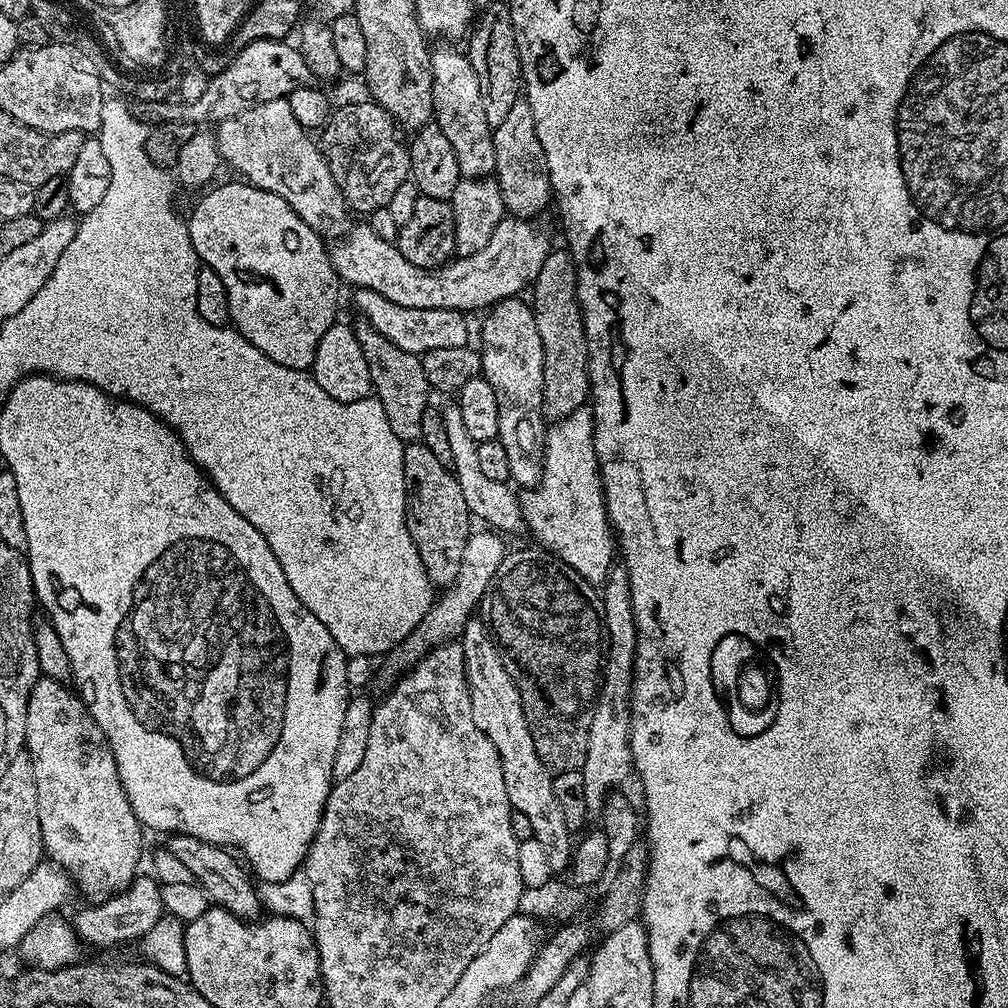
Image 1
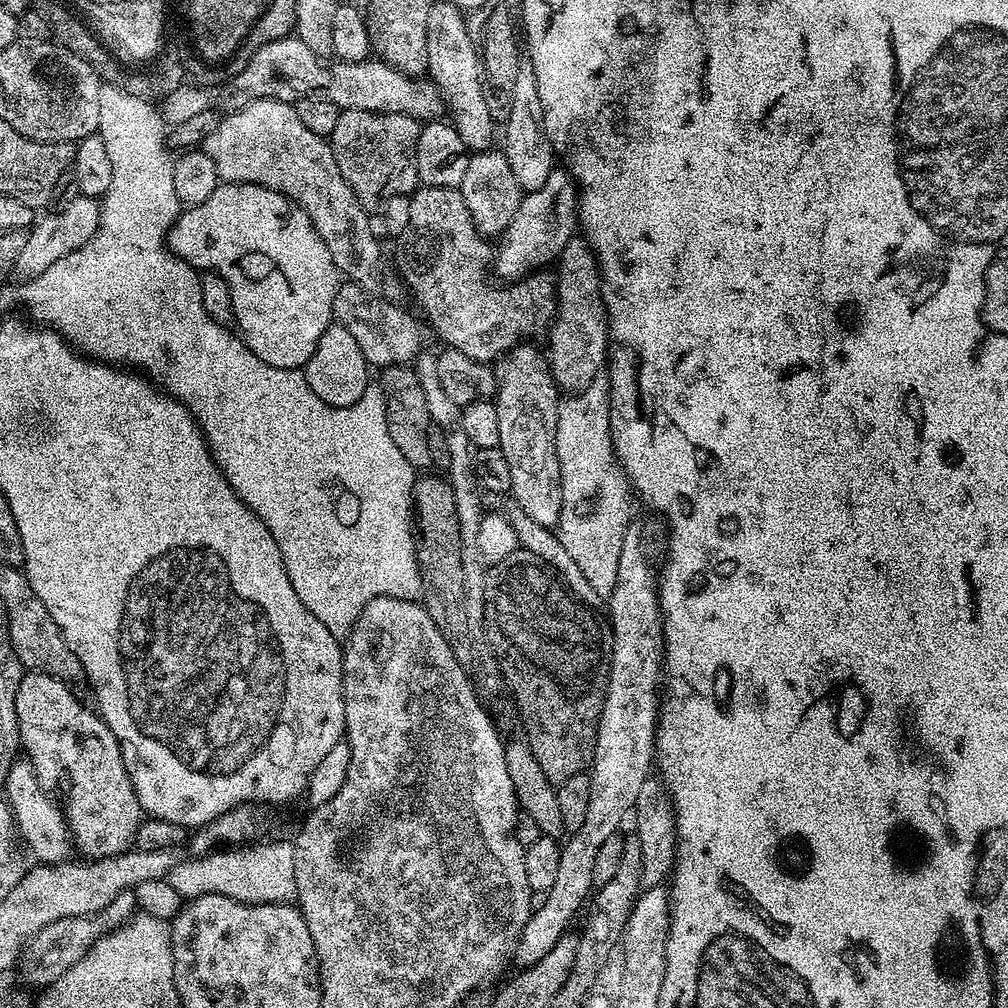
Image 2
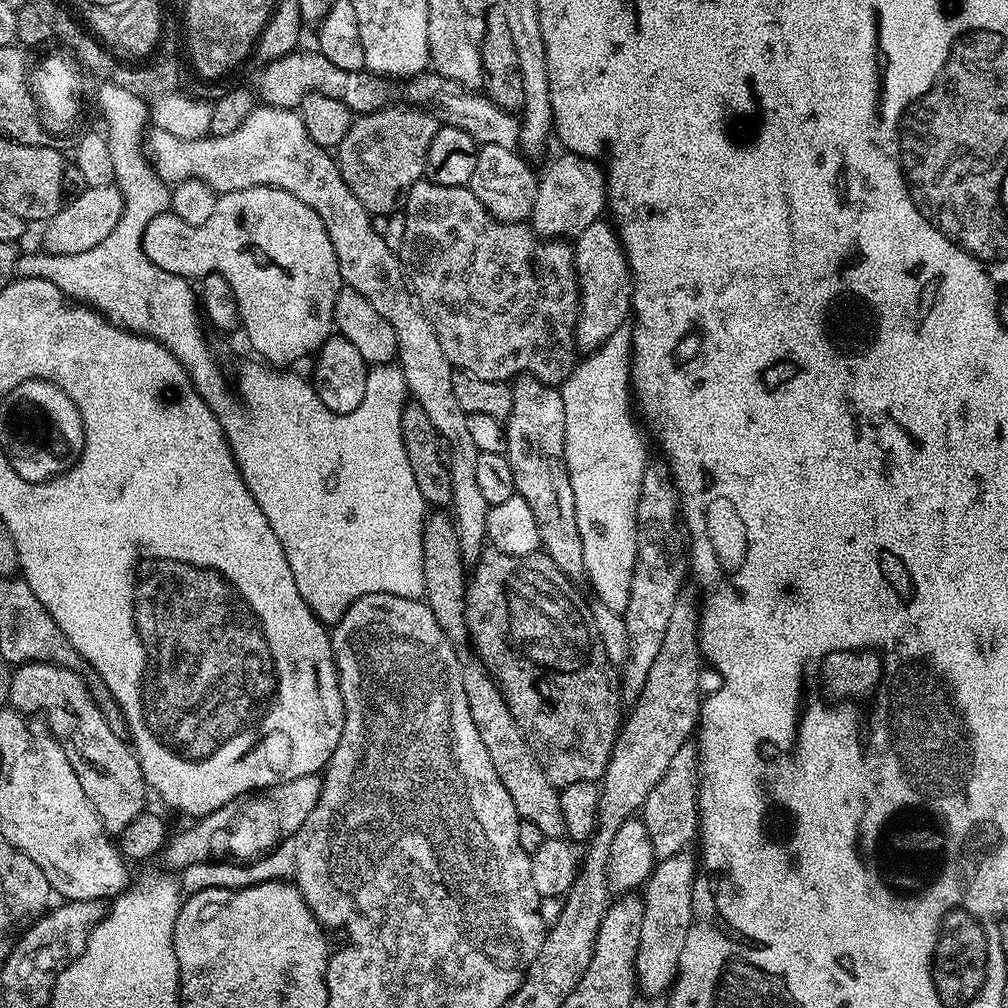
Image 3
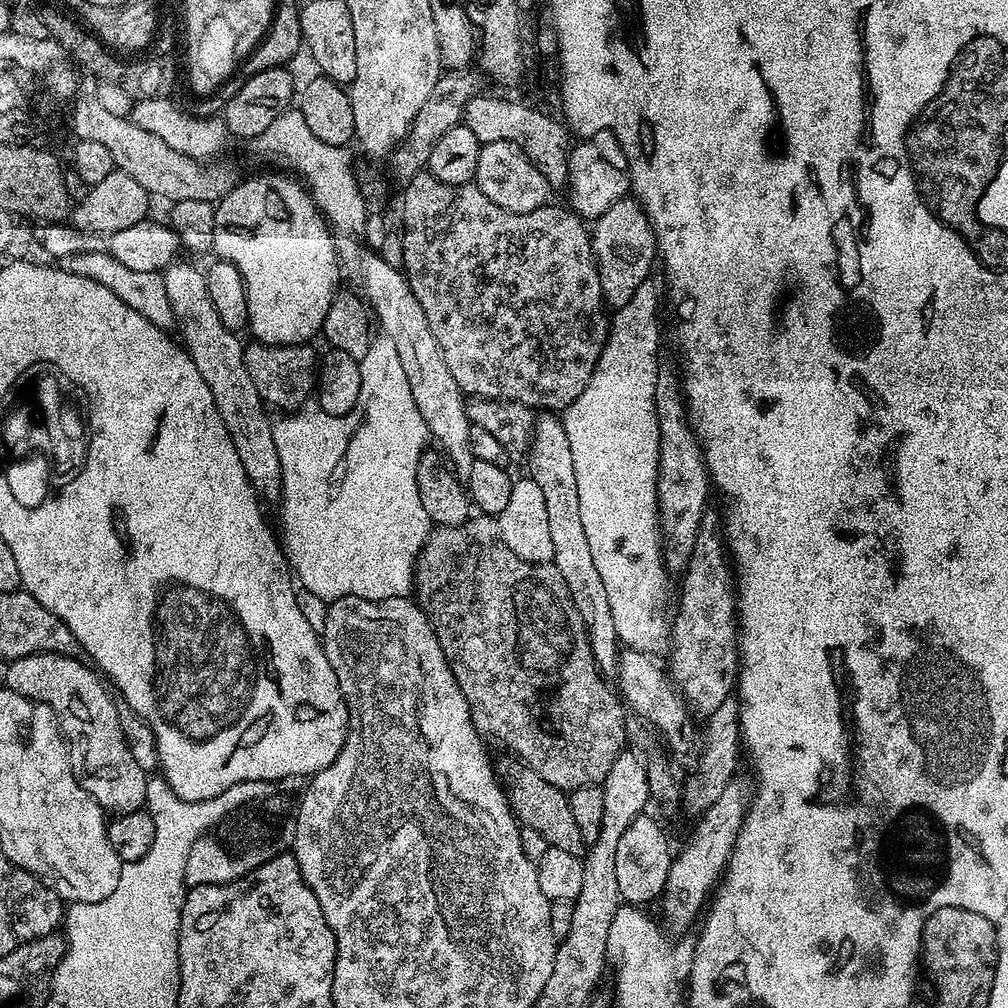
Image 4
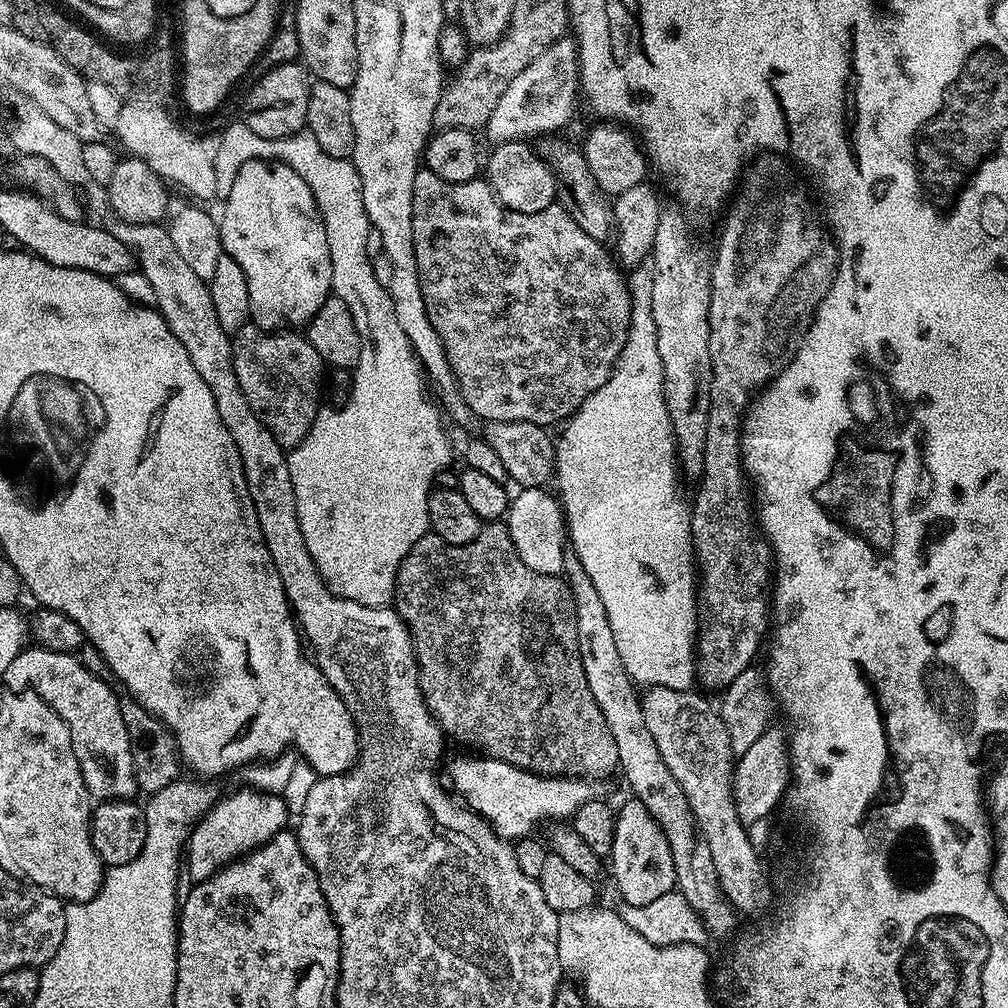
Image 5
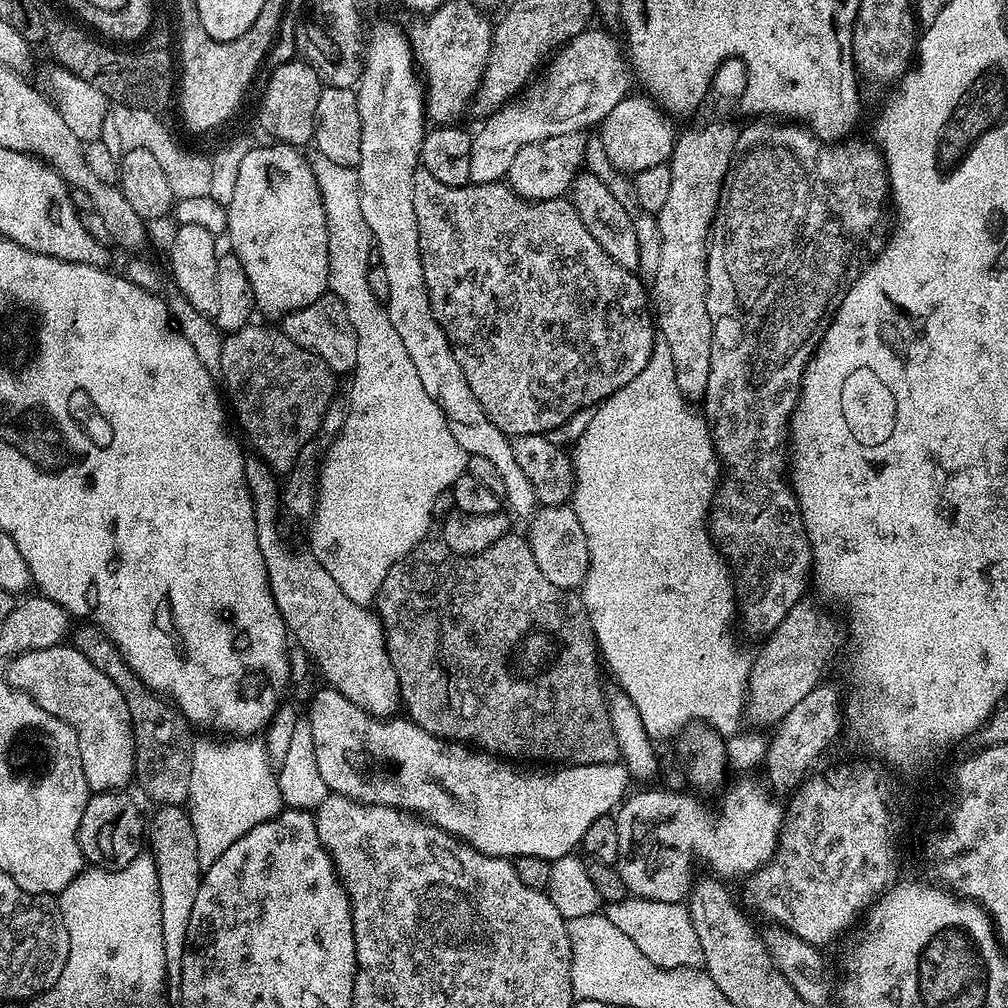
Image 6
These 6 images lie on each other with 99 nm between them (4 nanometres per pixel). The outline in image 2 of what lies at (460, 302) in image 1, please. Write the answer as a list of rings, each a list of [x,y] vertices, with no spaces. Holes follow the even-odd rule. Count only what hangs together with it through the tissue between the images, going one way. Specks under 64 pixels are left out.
[[[553,167],[550,178],[546,178],[546,182],[538,186],[538,190],[527,193],[521,199],[518,214],[510,218],[510,226],[506,226],[504,235],[499,237],[498,251],[494,256],[495,275],[501,281],[515,282],[523,276],[531,276],[533,272],[547,269],[549,265],[559,260],[566,242],[570,242],[577,232],[578,189],[576,182],[563,167]]]

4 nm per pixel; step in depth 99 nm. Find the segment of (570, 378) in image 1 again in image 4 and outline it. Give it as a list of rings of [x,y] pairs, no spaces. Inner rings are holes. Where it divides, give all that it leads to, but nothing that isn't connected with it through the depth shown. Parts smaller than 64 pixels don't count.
[[[625,198],[614,202],[606,214],[594,221],[590,228],[592,253],[600,269],[604,285],[604,298],[609,309],[626,306],[631,295],[641,282],[653,275],[652,263],[658,260],[658,245],[644,206],[635,198]]]

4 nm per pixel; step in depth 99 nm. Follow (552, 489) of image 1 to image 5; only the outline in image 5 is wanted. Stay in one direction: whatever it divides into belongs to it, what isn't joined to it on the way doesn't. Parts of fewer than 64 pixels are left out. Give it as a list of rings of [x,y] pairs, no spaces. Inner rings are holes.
[[[641,262],[627,273],[628,293],[630,294],[630,330],[626,338],[626,346],[622,346],[622,354],[618,358],[612,377],[590,398],[582,402],[582,406],[563,425],[564,433],[556,440],[556,475],[555,487],[560,487],[558,499],[564,513],[566,536],[571,549],[579,557],[582,566],[590,574],[590,582],[594,582],[594,590],[598,590],[602,603],[606,606],[606,618],[610,618],[610,630],[614,630],[614,643],[618,645],[618,654],[622,658],[622,666],[630,674],[632,683],[648,688],[669,688],[679,692],[689,691],[698,680],[698,657],[696,654],[696,633],[698,631],[698,568],[694,563],[692,549],[692,514],[687,499],[680,497],[680,476],[678,471],[678,453],[676,437],[672,435],[670,414],[666,410],[664,383],[662,382],[662,358],[658,358],[658,334],[654,322],[654,266],[651,262]]]

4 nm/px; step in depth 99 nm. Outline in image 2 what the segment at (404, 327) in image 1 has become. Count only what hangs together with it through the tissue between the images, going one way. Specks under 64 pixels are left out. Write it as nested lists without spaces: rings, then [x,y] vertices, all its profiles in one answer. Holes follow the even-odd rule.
[[[341,283],[340,289],[334,294],[332,319],[350,332],[362,350],[365,363],[373,369],[383,370],[395,364],[411,365],[425,351],[425,325],[419,319],[416,321],[410,313],[403,312],[398,305],[380,298],[367,292],[361,284]]]

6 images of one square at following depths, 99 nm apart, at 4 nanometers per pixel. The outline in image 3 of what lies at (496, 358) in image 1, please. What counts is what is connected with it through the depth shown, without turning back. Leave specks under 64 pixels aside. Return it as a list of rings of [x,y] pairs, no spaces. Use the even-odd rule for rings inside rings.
[[[524,374],[511,385],[512,405],[510,414],[504,424],[504,441],[506,455],[510,462],[510,470],[514,470],[514,486],[516,495],[521,496],[530,506],[534,514],[534,522],[538,524],[540,546],[543,555],[552,559],[554,566],[562,570],[562,574],[573,582],[583,581],[584,547],[578,534],[578,524],[574,518],[574,490],[570,490],[570,474],[564,461],[564,443],[566,442],[566,410],[555,387],[543,384],[533,376]]]

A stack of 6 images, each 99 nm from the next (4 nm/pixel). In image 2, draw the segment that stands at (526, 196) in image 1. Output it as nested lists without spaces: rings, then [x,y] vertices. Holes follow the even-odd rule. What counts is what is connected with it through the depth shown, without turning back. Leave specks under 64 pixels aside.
[[[527,58],[521,59],[518,78],[514,81],[514,102],[510,102],[510,114],[503,121],[504,145],[502,151],[510,170],[525,193],[538,190],[546,178],[550,178],[554,167],[552,144],[544,133],[542,102],[538,98],[538,78],[534,78],[534,66]]]

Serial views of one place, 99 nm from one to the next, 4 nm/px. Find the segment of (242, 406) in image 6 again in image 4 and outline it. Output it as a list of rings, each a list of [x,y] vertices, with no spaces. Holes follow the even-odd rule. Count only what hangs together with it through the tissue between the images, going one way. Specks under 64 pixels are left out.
[[[249,343],[244,350],[246,370],[250,374],[250,382],[254,382],[258,394],[264,399],[269,409],[284,408],[280,410],[295,410],[309,403],[308,395],[313,395],[317,387],[318,353],[308,344],[262,344]]]

